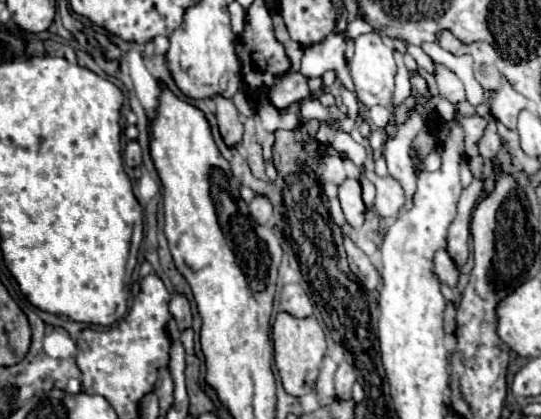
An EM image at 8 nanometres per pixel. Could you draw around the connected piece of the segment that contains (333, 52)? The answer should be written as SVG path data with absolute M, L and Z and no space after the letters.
M327 35L323 43L315 43L315 47L307 47L305 55L301 59L301 69L299 73L303 77L321 77L325 71L336 72L337 78L344 86L354 92L355 86L350 76L349 70L345 66L345 39L341 35Z

